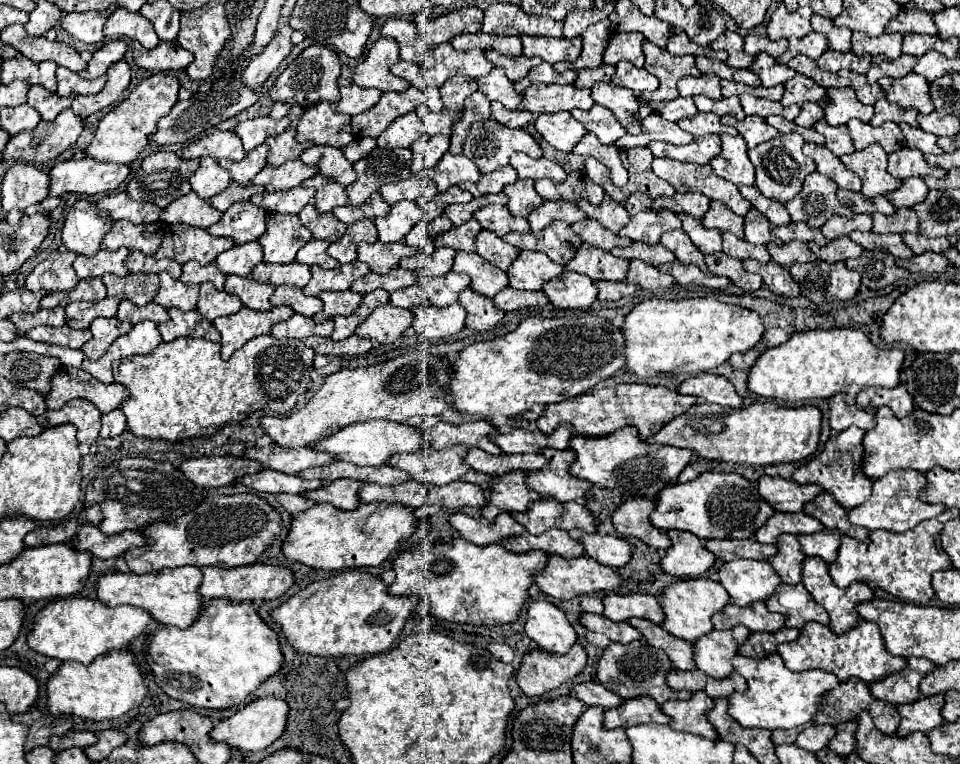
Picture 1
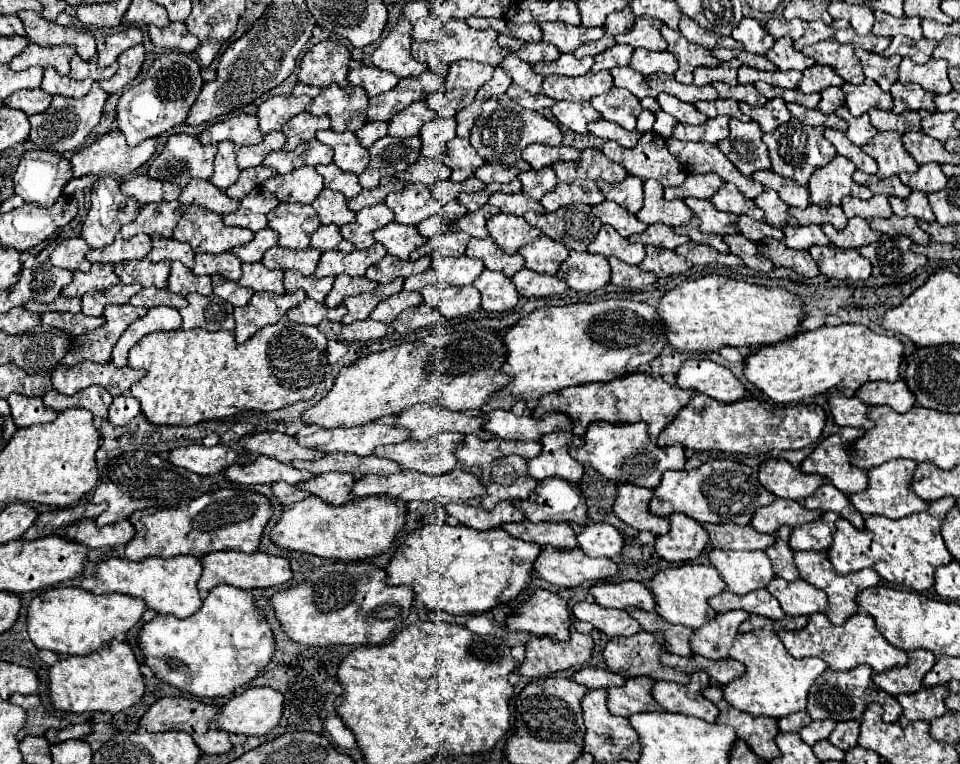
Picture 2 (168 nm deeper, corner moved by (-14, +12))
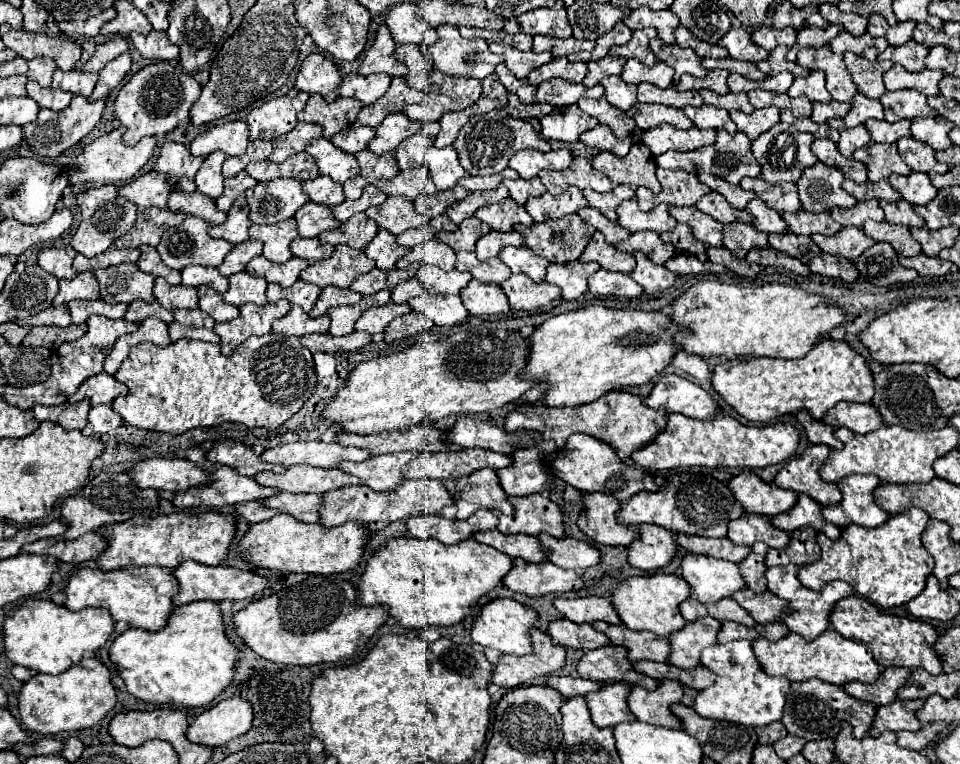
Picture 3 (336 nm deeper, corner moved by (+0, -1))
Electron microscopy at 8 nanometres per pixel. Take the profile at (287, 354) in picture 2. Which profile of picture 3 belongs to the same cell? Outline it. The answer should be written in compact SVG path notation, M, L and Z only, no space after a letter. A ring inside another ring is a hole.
M274 332L248 338L234 350L230 358L220 354L218 344L202 340L182 338L164 348L142 342L130 350L128 358L122 362L114 376L128 386L128 396L120 396L112 402L112 408L124 418L124 422L142 430L156 430L174 436L184 434L190 428L216 426L224 422L238 422L248 428L260 426L274 430L302 408L316 386L316 372L310 350L300 344L300 338Z

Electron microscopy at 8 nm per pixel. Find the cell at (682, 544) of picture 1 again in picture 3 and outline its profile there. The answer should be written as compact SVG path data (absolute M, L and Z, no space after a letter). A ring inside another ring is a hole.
M656 524L640 526L640 538L628 546L628 562L640 570L658 570L672 562L676 556L676 542L670 530Z

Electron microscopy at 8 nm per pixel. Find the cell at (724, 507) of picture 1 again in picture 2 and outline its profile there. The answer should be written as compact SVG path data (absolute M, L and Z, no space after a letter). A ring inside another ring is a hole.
M710 461L696 469L666 471L660 485L654 489L650 513L668 517L670 513L684 513L698 523L736 523L748 525L754 511L770 503L774 495L758 483L754 469L736 461Z

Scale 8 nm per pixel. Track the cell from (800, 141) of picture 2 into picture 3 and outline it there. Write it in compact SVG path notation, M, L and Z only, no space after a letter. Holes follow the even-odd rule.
M780 122L776 124L776 128L770 128L768 132L764 132L762 136L758 136L752 142L752 154L758 160L760 168L762 168L762 180L768 180L770 184L784 184L784 182L792 182L796 184L798 178L802 176L802 172L816 164L818 158L812 154L810 144L812 144L812 134L804 134L798 132L796 128Z

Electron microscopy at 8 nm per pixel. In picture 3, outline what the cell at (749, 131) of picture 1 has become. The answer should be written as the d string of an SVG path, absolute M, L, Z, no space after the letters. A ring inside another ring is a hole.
M774 106L754 110L752 114L744 114L744 112L736 110L730 114L730 118L734 120L734 124L738 126L740 132L744 132L750 140L756 140L762 132L770 130L772 126L776 126L780 122L780 112Z

